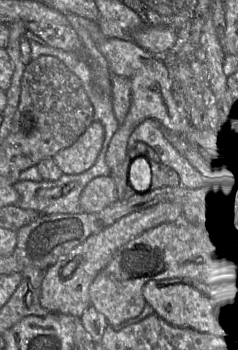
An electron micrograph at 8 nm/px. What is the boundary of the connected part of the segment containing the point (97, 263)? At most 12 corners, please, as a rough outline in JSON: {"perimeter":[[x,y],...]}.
{"perimeter":[[178,203],[130,213],[48,267],[40,304],[80,318],[115,252],[182,219]]}

